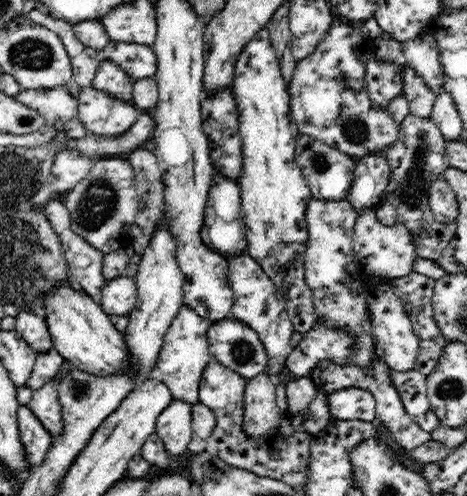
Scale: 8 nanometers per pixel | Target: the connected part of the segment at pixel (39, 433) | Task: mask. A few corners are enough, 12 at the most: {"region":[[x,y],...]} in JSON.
{"region":[[28,406],[19,407],[18,437],[32,471],[52,437]]}

